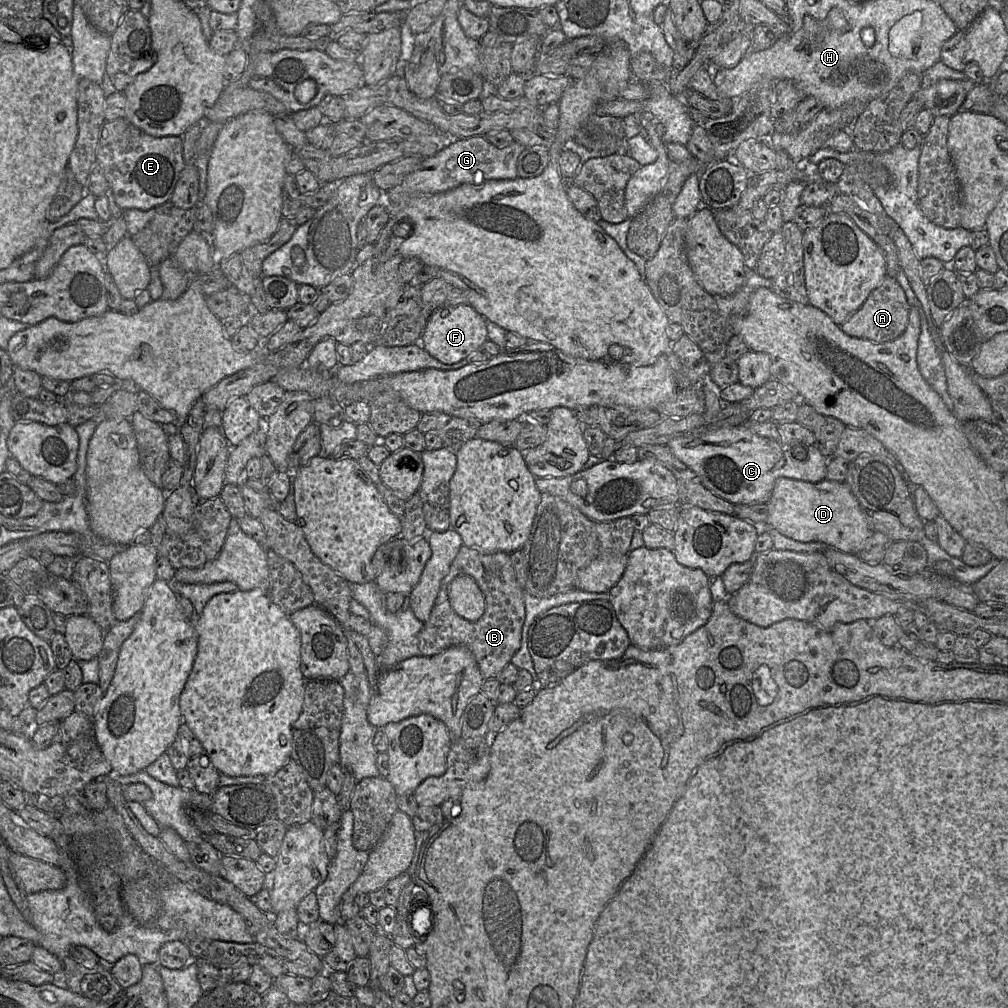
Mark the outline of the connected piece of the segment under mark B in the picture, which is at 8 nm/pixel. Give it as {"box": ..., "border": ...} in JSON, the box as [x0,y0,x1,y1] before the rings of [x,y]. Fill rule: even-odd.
{"box":[418,545,524,679],"border":[[[462,545],[449,572],[441,581],[430,616],[418,634],[418,649],[421,656],[428,657],[453,646],[466,647],[473,654],[483,678],[495,679],[520,648],[524,619],[523,589],[517,582],[510,554],[483,554]],[[459,575],[472,577],[484,595],[485,611],[475,622],[467,621],[456,614],[449,602],[448,585]]]}

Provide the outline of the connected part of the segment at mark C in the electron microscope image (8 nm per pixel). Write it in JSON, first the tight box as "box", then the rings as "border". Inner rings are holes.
{"box":[667,424,829,505],"border":[[[744,424],[701,427],[672,437],[667,445],[675,457],[696,473],[708,490],[733,505],[767,503],[780,477],[820,482],[826,478],[829,459],[812,444],[808,446],[806,459],[797,460],[779,441],[758,436]]]}

